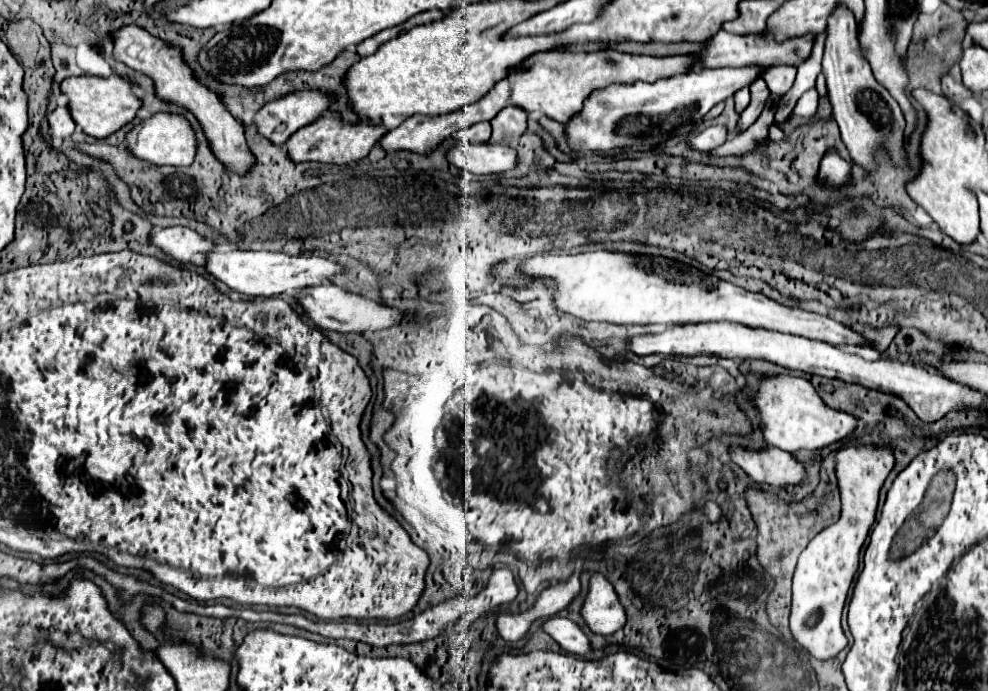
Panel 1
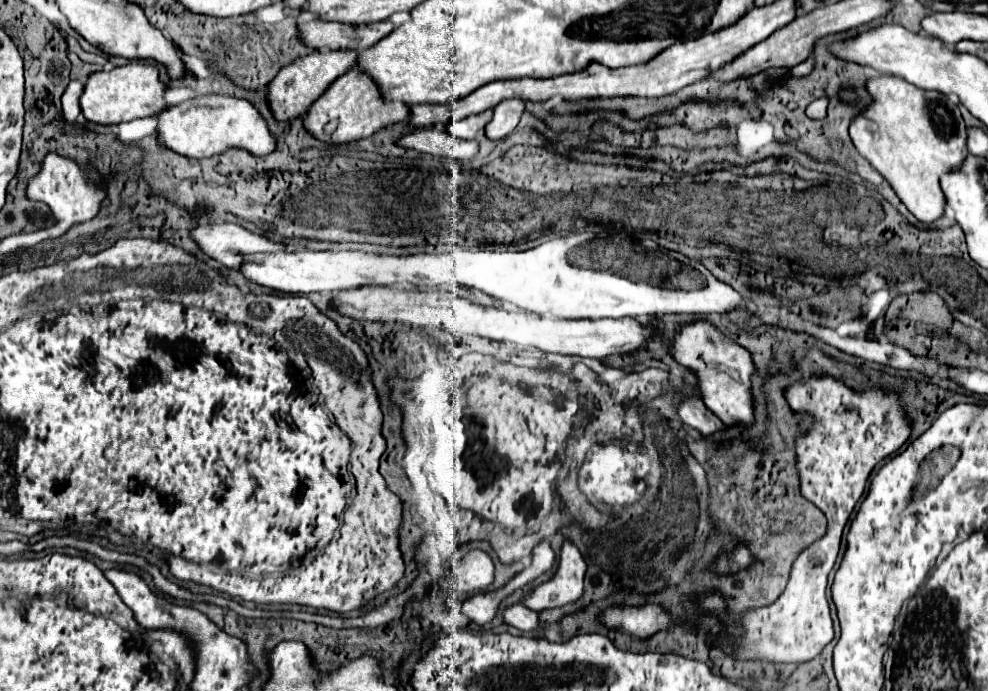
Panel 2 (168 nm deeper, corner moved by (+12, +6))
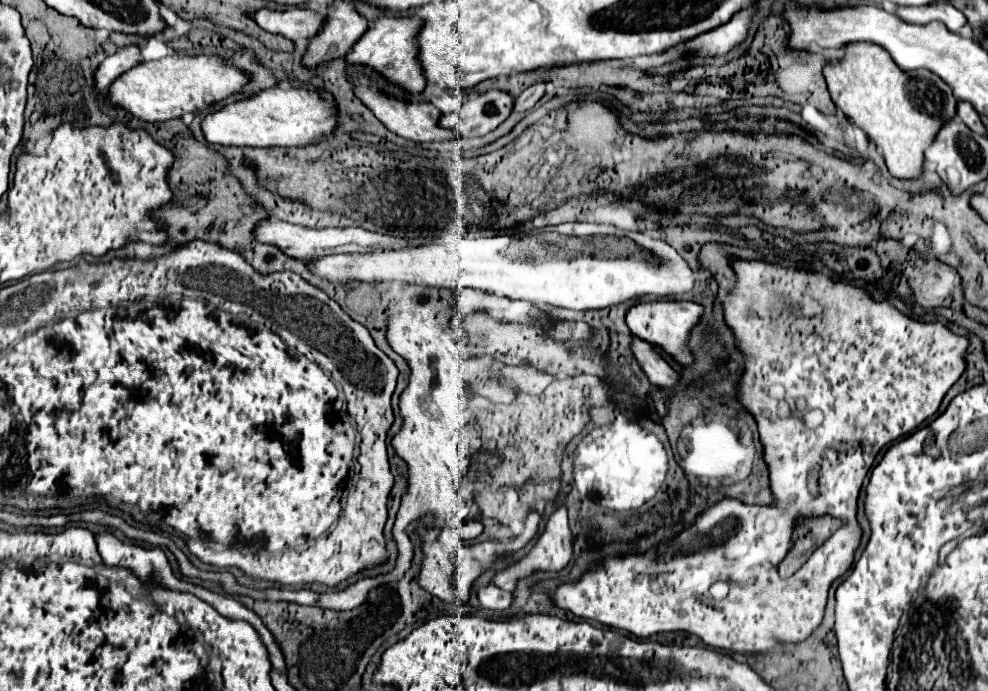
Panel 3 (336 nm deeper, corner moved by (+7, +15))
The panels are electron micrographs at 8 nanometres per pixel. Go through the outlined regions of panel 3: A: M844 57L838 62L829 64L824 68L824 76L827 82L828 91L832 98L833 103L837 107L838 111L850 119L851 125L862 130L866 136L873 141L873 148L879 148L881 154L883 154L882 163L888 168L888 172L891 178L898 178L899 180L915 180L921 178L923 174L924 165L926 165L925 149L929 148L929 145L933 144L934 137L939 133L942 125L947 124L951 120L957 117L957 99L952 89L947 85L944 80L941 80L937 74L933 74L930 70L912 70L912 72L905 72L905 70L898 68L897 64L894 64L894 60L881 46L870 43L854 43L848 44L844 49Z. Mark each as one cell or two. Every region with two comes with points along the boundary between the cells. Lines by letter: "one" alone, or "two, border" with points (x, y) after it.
A: one

